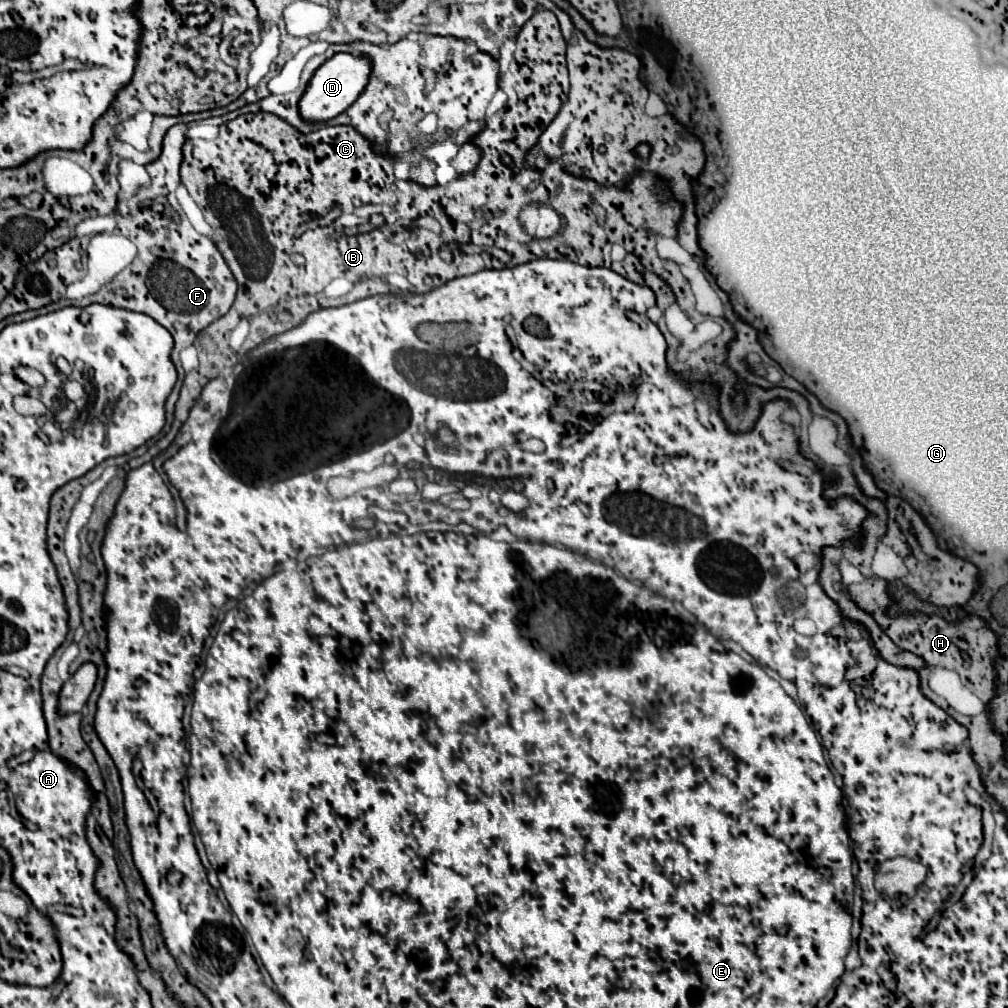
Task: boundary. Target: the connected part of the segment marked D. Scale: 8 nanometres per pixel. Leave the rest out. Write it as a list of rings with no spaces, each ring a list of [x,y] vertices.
[[[350,52],[334,54],[312,76],[312,80],[300,100],[302,118],[306,118],[310,122],[322,122],[322,120],[330,120],[330,118],[342,114],[364,92],[364,88],[370,80],[370,74],[372,74],[372,60],[366,54],[350,54]]]

